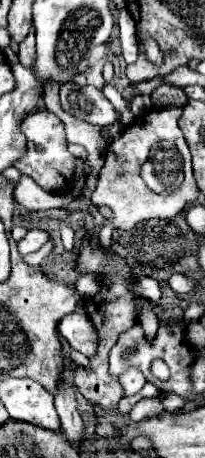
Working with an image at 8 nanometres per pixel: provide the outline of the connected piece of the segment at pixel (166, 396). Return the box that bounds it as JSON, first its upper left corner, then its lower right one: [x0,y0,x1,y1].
[160,392,188,410]

